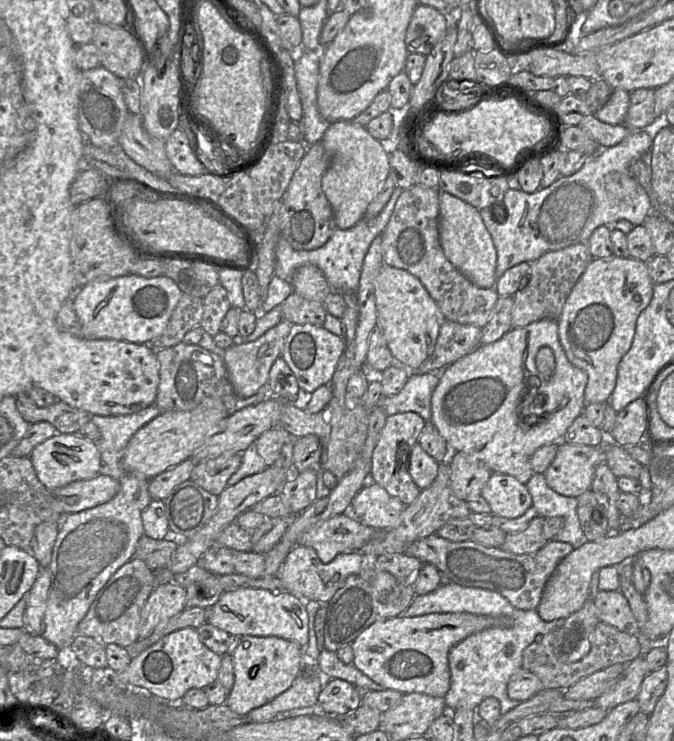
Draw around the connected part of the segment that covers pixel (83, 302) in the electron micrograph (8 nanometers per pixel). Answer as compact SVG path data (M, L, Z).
M128 274L92 281L78 288L73 296L84 339L149 344L165 331L182 294L177 284L165 275L145 278Z

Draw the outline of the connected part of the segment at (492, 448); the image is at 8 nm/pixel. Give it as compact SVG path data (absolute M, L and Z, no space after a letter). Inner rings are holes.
M544 319L544 320L536 321L524 327L512 328L510 331L504 334L499 340L490 344L479 345L477 348L475 348L473 351L471 351L467 355L461 357L460 359L456 360L449 366L445 367L439 373L439 382L437 386L435 387L432 394L430 423L432 423L435 426L439 434L446 441L446 443L448 444L450 448L450 453L462 452L471 457L475 457L478 461L480 461L487 468L489 468L493 473L508 474L515 477L519 482L526 484L529 481L529 479L532 477L532 475L534 474L534 470L530 462L530 459L532 455L534 454L534 452L544 445L559 443L560 441L562 441L565 433L567 432L569 427L572 425L574 420L580 415L583 415L583 411L587 405L585 402L585 397L584 397L587 381L588 381L587 373L584 370L574 366L567 358L565 350L559 339L559 330L558 330L557 320ZM542 347L551 348L554 352L555 361L556 361L556 371L554 376L551 377L549 380L543 380L544 384L541 384L538 378L532 378L532 377L537 377L541 375L541 373L538 371L536 367L535 359L539 349ZM535 399L540 399L538 400L538 412L541 418L539 419L537 424L532 426L526 426L523 424L523 422L524 420L527 420L527 419L521 419L521 415L519 415L519 413L524 413L525 408L532 408L534 405Z

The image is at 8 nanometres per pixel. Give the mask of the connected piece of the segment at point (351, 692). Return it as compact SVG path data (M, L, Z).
M337 678L326 679L317 703L328 713L346 715L361 705L362 691L351 683Z

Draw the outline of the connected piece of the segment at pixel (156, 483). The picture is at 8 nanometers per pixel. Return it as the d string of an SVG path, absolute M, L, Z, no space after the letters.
M187 459L149 480L148 491L152 499L164 500L179 484L190 480L196 463Z

